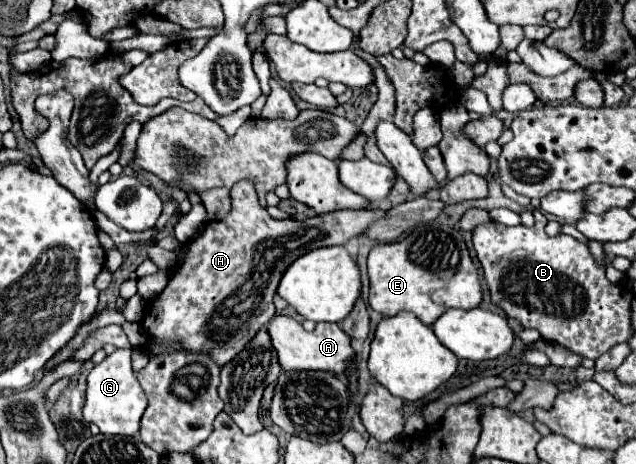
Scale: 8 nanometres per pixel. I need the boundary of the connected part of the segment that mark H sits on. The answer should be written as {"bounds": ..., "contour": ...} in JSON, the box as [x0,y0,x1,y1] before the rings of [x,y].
{"bounds":[142,181,386,367],"contour":[[[238,181],[230,195],[230,215],[222,221],[210,221],[206,229],[186,245],[186,253],[170,273],[166,289],[144,309],[142,329],[148,337],[158,339],[166,347],[180,343],[180,349],[168,347],[160,351],[160,355],[174,351],[208,353],[218,367],[226,365],[246,347],[258,329],[274,317],[276,309],[272,297],[276,295],[278,277],[282,277],[290,261],[318,247],[344,245],[386,215],[384,209],[370,203],[370,207],[364,209],[340,209],[304,221],[276,221],[258,205],[250,181]]]}

